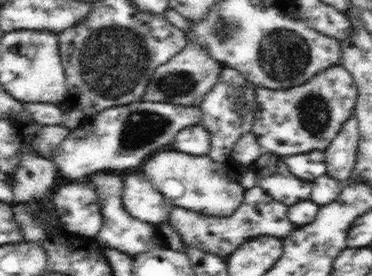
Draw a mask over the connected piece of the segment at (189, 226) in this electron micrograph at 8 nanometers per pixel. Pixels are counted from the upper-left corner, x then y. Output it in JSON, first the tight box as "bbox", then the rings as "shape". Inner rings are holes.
{"bbox":[167,186,296,258],"shape":[[[255,186],[245,191],[244,202],[231,217],[206,216],[174,206],[167,223],[179,233],[179,238],[186,246],[224,258],[252,238],[270,236],[282,239],[291,234],[296,226],[288,220],[288,209],[288,206],[270,198],[260,187]]]}

